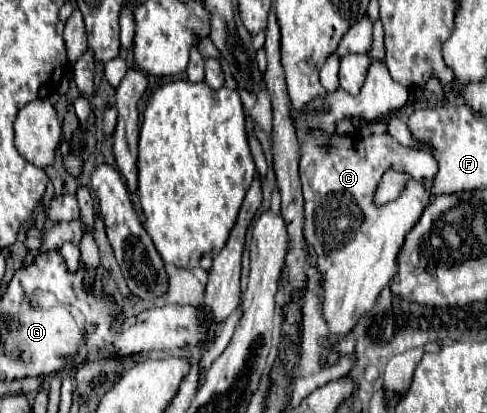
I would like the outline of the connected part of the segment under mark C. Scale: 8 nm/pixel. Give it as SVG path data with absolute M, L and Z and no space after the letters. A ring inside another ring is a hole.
M311 131L301 143L299 173L305 197L305 239L315 251L323 281L323 319L331 333L327 365L331 367L339 361L339 341L353 331L359 317L373 309L381 289L393 279L397 247L429 203L423 179L433 179L437 161L429 153L399 145L389 133L355 141L341 135L327 139L319 131ZM387 167L411 173L411 181L397 201L375 207L373 191Z

